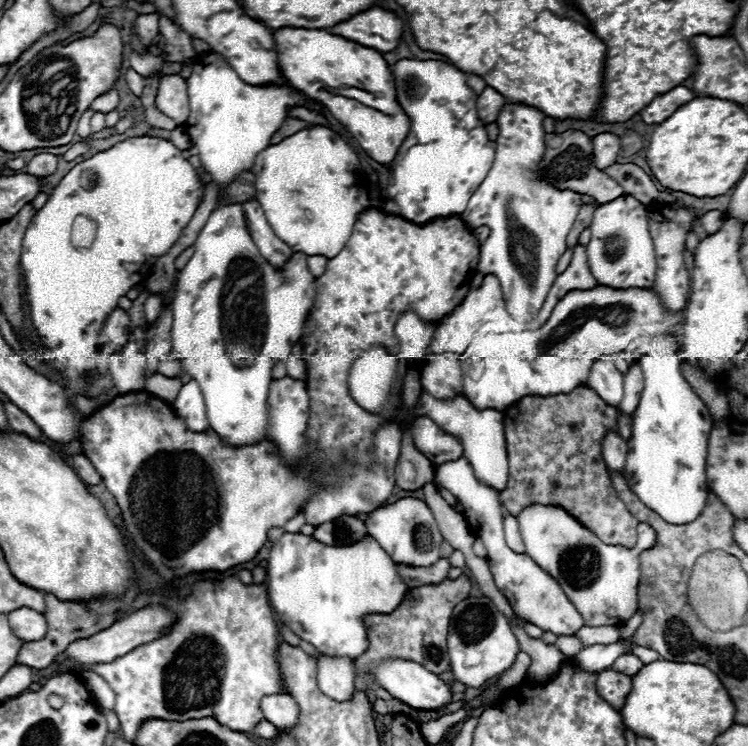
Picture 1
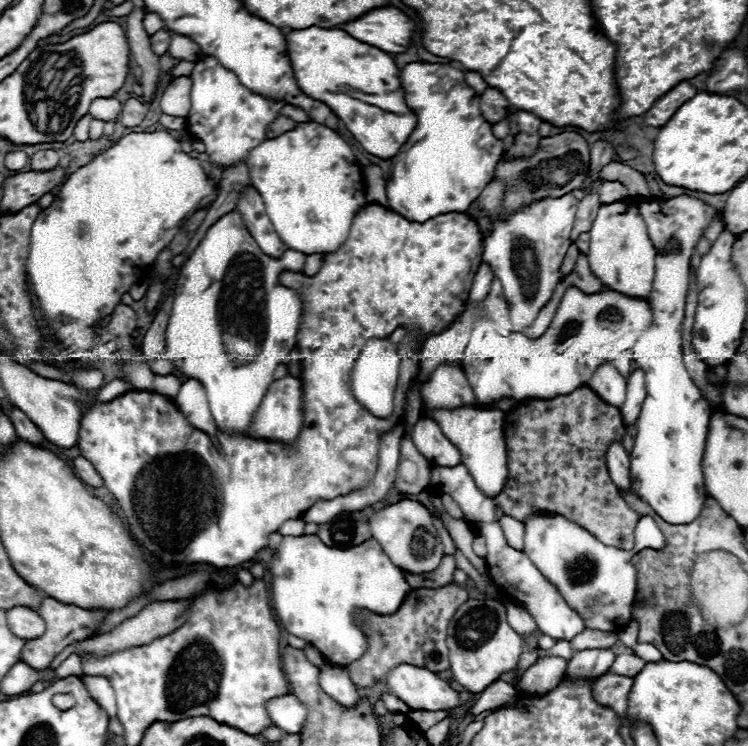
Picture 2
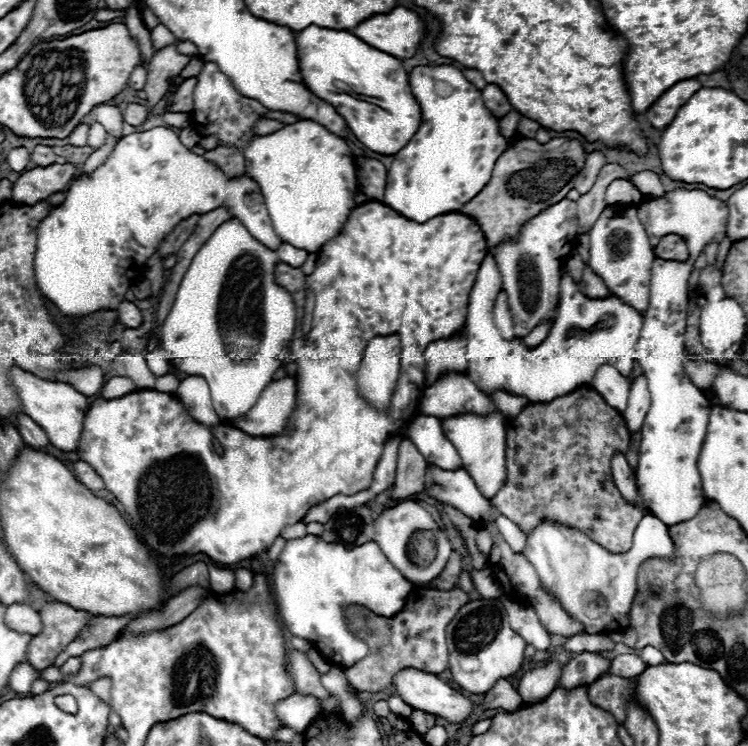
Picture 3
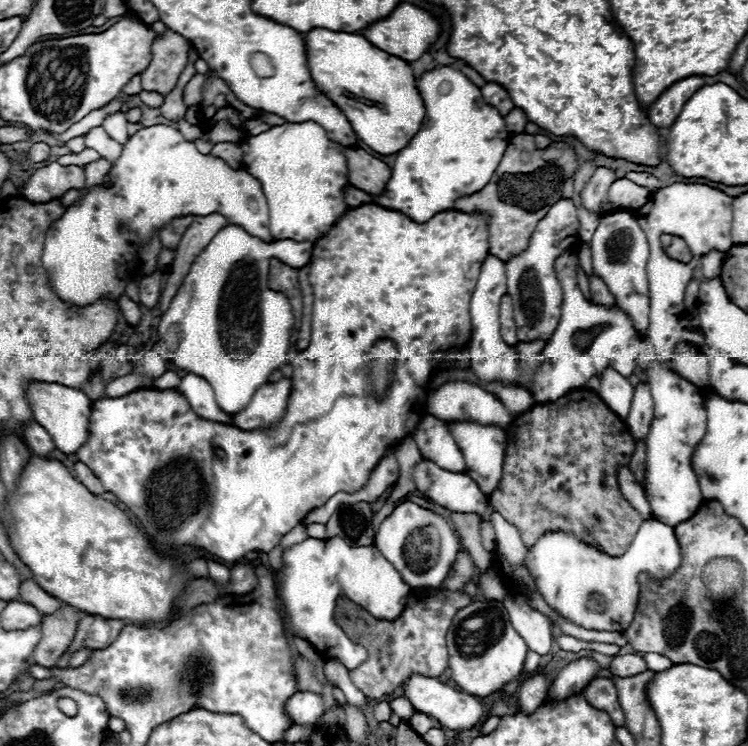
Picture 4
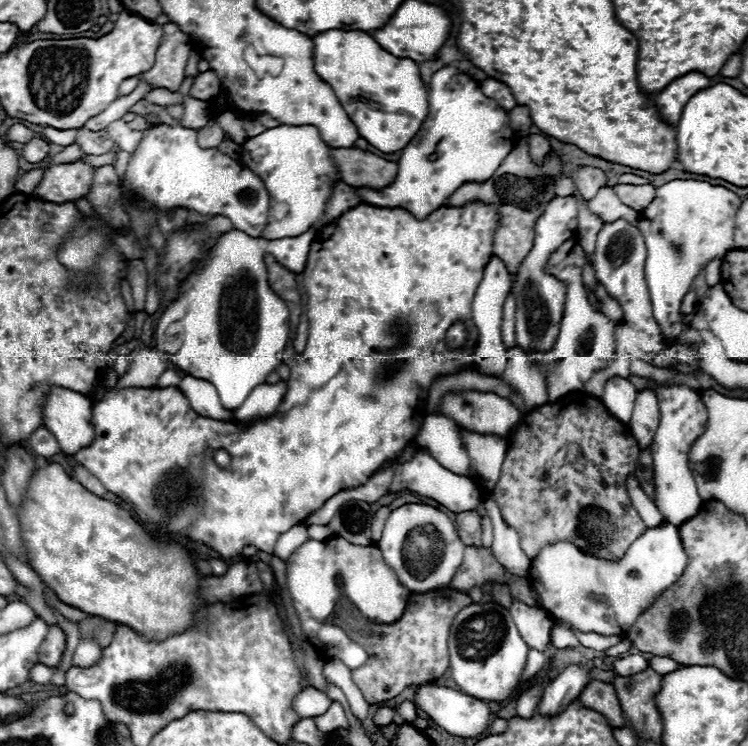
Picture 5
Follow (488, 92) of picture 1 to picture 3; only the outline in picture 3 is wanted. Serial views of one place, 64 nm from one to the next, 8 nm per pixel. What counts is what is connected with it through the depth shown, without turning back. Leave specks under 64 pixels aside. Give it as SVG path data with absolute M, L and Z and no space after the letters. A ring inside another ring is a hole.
M488 84L482 90L482 102L484 102L484 106L490 110L490 114L494 118L502 118L502 116L506 116L512 110L506 94L498 86L494 86L494 84Z

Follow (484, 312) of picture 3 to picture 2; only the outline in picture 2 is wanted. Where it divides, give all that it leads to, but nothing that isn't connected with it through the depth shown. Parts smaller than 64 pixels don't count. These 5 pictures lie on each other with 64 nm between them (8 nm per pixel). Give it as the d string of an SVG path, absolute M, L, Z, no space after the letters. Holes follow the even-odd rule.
M482 264L480 268L478 268L478 272L476 272L476 276L474 276L474 282L472 282L472 290L470 290L470 300L482 300L486 294L488 294L488 290L490 290L490 282L492 282L492 270L486 266L486 264ZM570 286L556 308L554 320L540 338L528 338L526 334L500 336L488 320L478 320L466 346L462 368L482 406L494 406L502 398L524 400L570 394L590 382L596 366L612 362L618 354L630 350L636 338L650 328L652 318L646 298L632 298L614 290L584 294Z

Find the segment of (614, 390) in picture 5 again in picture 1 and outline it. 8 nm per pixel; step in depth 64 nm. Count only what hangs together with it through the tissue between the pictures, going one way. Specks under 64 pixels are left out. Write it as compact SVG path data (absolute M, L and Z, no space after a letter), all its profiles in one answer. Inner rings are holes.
M598 358L594 360L586 384L606 402L612 406L618 406L624 394L624 378L622 372L616 370L614 362L610 358Z

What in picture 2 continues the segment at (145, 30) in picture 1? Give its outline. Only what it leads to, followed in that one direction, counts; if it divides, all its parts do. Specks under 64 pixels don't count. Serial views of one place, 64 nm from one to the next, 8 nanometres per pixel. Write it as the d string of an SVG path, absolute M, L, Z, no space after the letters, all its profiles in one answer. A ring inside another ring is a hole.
M148 12L148 14L144 16L142 24L144 24L144 30L146 30L146 34L148 34L148 36L156 34L156 32L164 26L164 24L162 24L162 20L158 18L158 14L154 14L154 12Z

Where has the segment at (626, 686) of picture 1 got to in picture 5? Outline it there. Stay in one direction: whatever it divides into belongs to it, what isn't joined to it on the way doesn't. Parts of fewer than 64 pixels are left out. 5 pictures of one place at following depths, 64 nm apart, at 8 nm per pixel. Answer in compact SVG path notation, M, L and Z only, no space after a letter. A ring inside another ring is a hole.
M592 680L582 690L578 700L586 708L592 708L592 710L604 714L612 728L626 726L626 718L624 718L624 712L620 708L620 702L618 702L618 696L616 696L616 690L614 690L612 684L606 684L606 682L600 682L600 680Z

